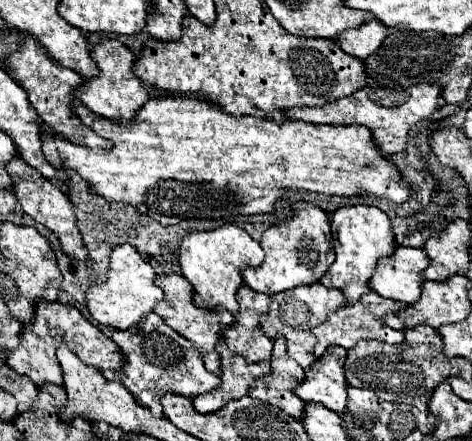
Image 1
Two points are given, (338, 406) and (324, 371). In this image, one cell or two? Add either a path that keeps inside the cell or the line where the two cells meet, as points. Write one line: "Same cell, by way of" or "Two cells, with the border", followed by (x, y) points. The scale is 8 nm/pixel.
Same cell, by way of (341, 380)

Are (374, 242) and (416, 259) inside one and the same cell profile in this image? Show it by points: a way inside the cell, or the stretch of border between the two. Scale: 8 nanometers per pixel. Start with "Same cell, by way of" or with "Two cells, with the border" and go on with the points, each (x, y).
Two cells, with the border (372, 291), (369, 282), (373, 274), (376, 274), (377, 266), (380, 265), (380, 261), (383, 258), (392, 256), (398, 246)

